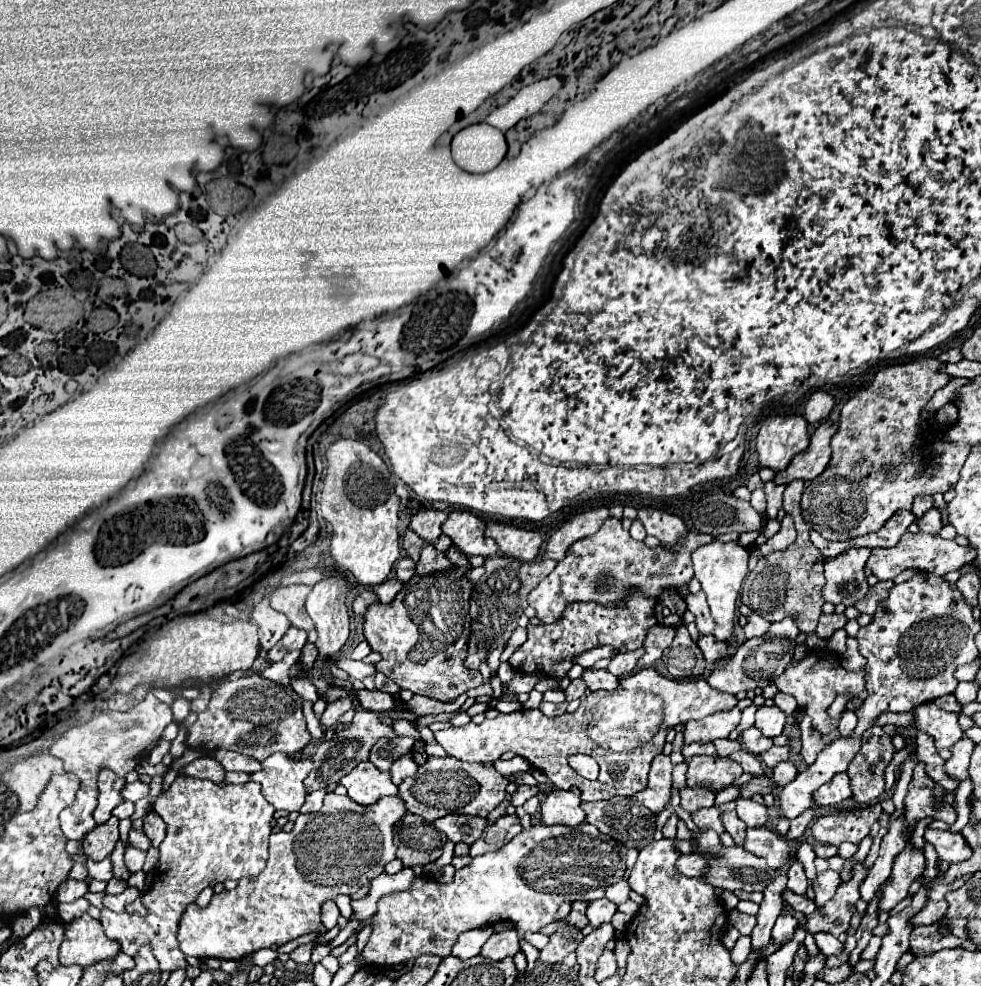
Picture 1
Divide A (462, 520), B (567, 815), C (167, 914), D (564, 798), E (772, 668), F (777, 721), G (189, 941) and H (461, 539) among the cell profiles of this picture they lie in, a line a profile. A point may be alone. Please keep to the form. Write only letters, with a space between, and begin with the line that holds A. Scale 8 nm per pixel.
A H
B D
C
E
F
G

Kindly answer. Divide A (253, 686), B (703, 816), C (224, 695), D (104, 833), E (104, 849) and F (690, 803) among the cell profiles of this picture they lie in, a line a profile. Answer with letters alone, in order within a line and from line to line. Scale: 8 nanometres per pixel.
A C
B
D E
F

